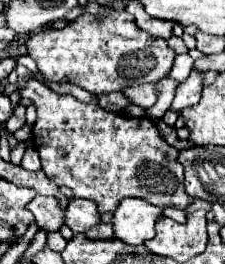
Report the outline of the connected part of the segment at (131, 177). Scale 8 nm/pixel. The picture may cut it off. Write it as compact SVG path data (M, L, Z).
M37 79L27 81L21 95L31 99L37 109L33 143L45 175L59 187L69 187L75 197L95 201L99 213L113 213L125 197L147 199L163 209L185 209L195 201L183 187L183 165L177 161L179 151L159 135L149 117L111 113L99 105L81 103L73 95L51 91Z

